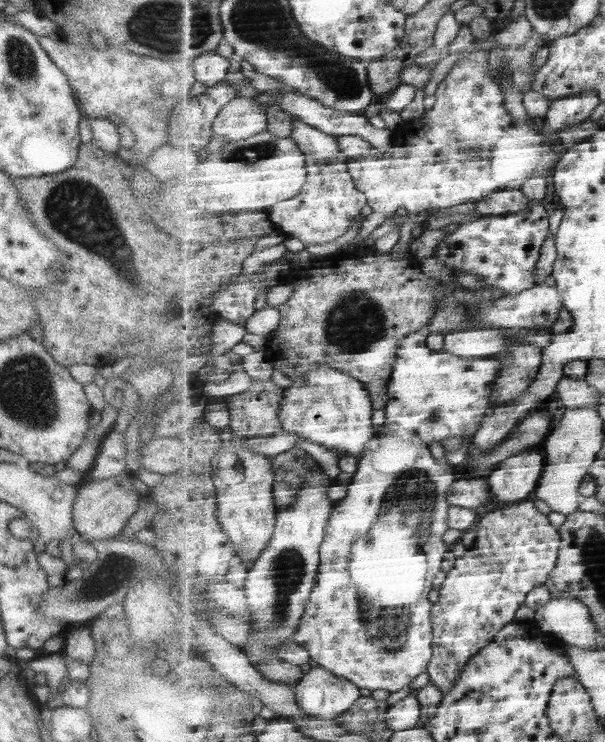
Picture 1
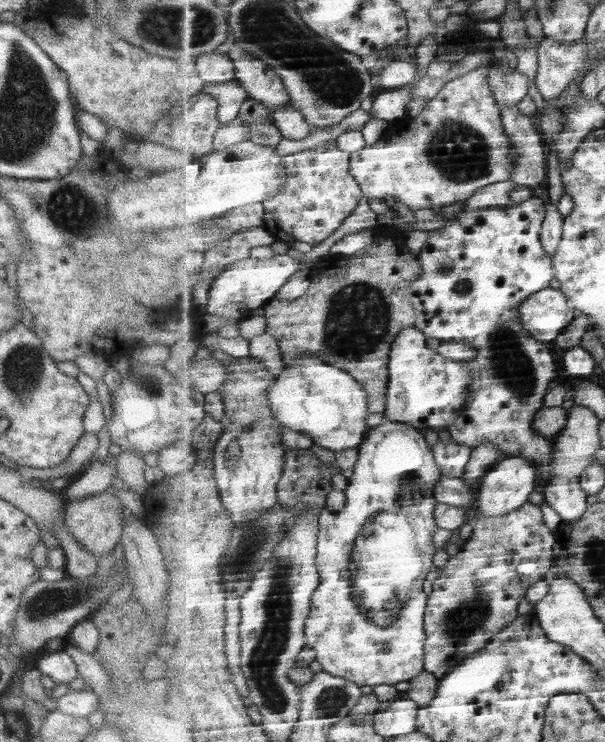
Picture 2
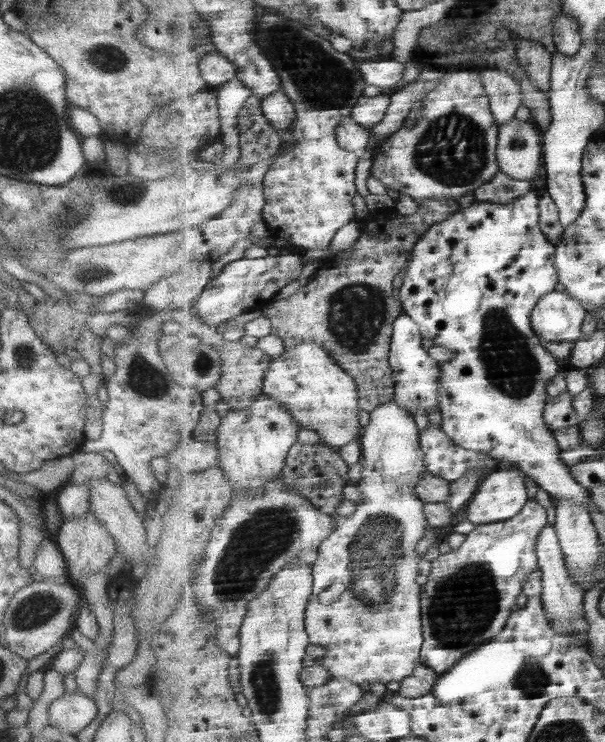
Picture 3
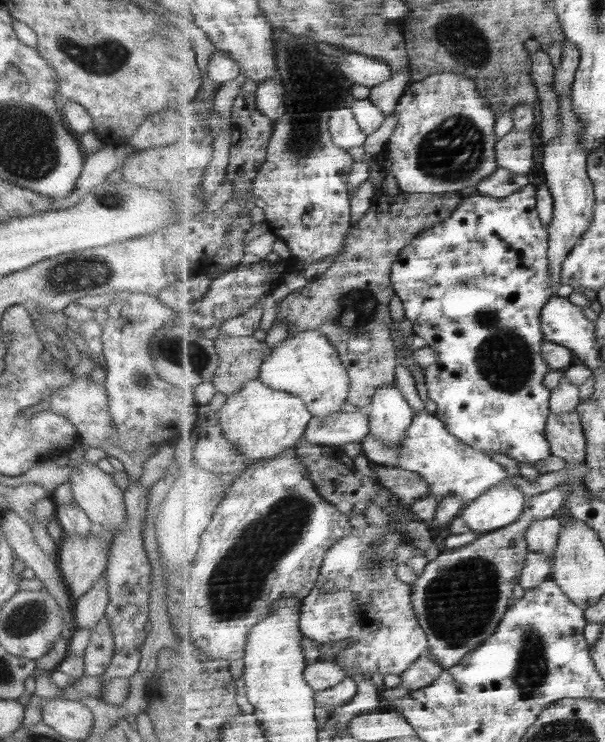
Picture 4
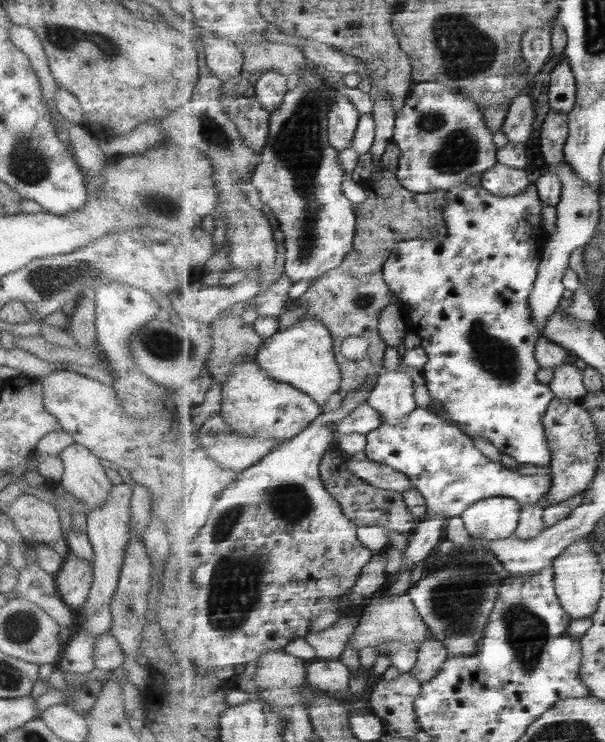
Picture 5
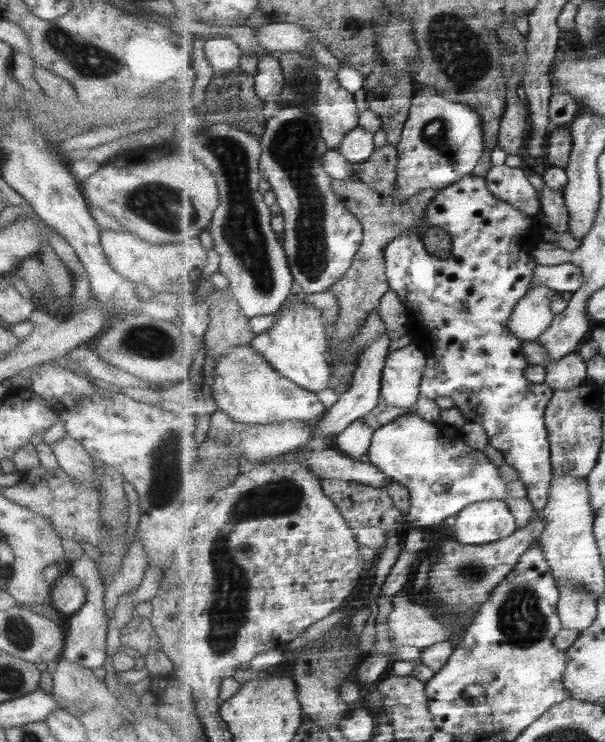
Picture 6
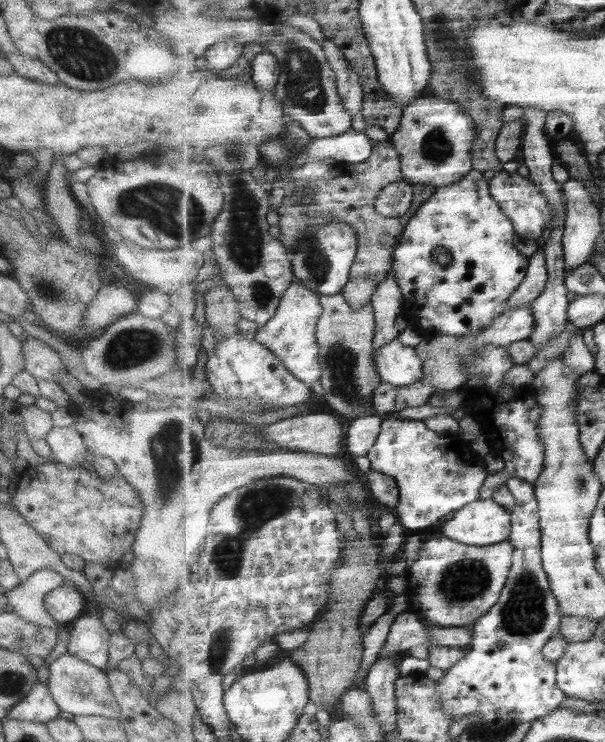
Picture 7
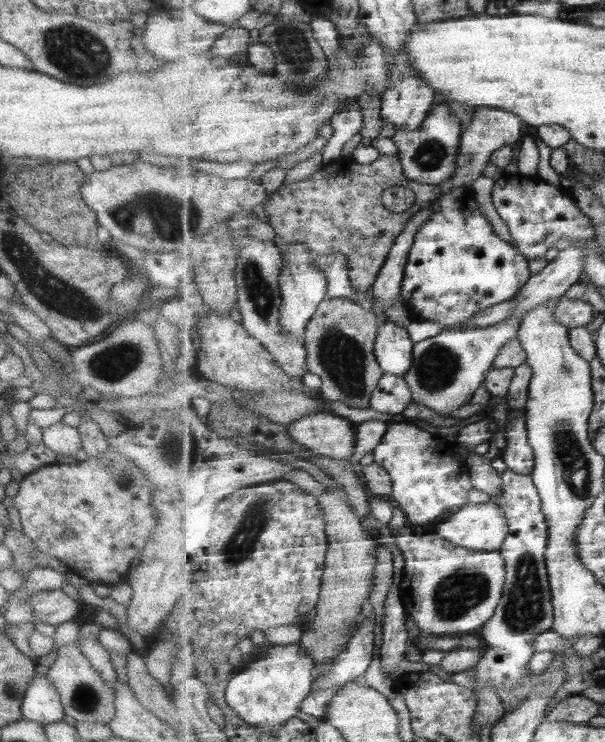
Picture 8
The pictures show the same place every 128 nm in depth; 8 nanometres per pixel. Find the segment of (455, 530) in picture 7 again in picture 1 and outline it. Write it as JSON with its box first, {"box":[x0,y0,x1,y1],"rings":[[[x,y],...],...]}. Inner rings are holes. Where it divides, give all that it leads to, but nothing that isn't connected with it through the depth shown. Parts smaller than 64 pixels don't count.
{"box":[487,449,547,506],"rings":[[[530,449],[501,462],[500,466],[487,478],[492,486],[493,499],[496,497],[496,500],[503,506],[529,500],[531,494],[540,484],[546,461],[547,458],[543,458],[541,452]]]}

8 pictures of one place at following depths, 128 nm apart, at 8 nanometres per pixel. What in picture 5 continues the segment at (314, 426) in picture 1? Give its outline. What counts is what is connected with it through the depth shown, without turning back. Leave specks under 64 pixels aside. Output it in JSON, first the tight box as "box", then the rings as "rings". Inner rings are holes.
{"box":[256,318,344,409],"rings":[[[303,318],[293,323],[287,331],[277,331],[272,337],[264,340],[256,362],[271,378],[308,394],[313,401],[321,405],[321,409],[327,406],[335,392],[340,392],[344,380],[336,359],[333,336],[318,318]]]}

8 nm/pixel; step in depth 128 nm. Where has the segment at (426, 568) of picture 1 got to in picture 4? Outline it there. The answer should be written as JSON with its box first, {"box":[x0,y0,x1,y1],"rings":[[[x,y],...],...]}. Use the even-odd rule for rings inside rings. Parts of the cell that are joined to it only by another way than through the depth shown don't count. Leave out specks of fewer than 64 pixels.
{"box":[300,382,429,677],"rings":[[[396,382],[376,392],[369,412],[370,434],[387,446],[402,444],[416,414]],[[388,516],[389,523],[388,529],[385,527],[379,527],[373,525],[373,523],[367,523],[366,527],[359,527],[358,529],[353,529],[352,533],[346,534],[341,540],[338,540],[333,548],[329,548],[329,552],[323,561],[319,578],[317,579],[317,584],[315,588],[309,593],[309,596],[306,596],[303,600],[303,609],[300,620],[300,627],[304,632],[304,636],[315,640],[318,643],[337,643],[343,640],[348,640],[348,645],[345,650],[336,653],[335,662],[342,666],[348,676],[360,672],[361,674],[375,674],[375,672],[380,672],[382,676],[387,676],[387,674],[395,674],[395,676],[400,677],[406,670],[409,670],[410,666],[413,666],[413,663],[416,660],[419,660],[419,657],[424,656],[429,650],[428,635],[424,631],[424,628],[421,626],[420,620],[417,616],[416,608],[413,604],[413,589],[412,585],[403,580],[397,578],[397,565],[394,563],[395,550],[405,546],[410,541],[403,533],[400,531],[400,526],[395,519],[391,519],[391,516]]]}

